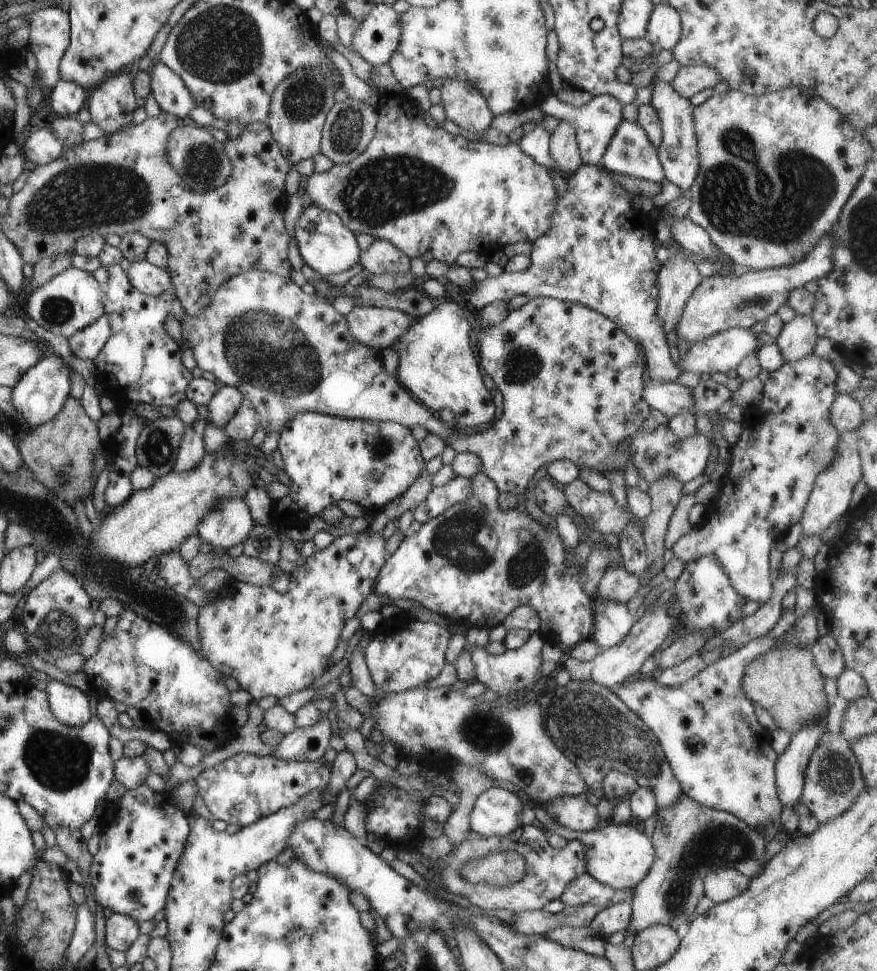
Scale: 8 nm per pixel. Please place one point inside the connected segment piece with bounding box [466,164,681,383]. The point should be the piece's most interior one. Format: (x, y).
(599, 251)

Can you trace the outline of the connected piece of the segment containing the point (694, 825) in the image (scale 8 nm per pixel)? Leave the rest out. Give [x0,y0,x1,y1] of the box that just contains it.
[626,793,766,936]

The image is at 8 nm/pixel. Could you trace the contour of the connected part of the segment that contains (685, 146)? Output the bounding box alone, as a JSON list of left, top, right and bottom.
[650,78,700,191]

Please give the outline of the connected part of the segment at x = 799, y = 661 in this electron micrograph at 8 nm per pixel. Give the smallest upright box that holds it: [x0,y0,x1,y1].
[742,648,831,734]

